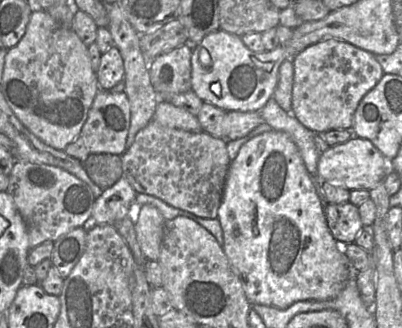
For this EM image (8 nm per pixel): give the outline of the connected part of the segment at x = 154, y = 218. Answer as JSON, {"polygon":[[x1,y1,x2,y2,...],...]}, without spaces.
{"polygon":[[144,204,140,208,134,227,146,260,158,261,164,225,165,219,156,207]]}

